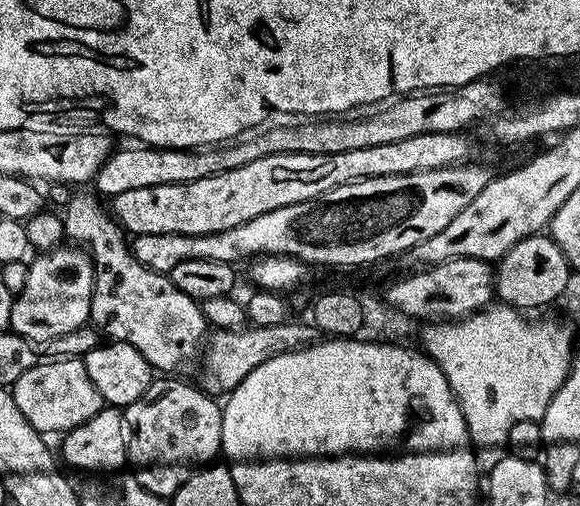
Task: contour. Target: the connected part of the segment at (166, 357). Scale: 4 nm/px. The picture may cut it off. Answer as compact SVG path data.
M75 195L73 200L64 208L64 216L67 221L67 237L75 245L81 246L89 252L94 262L94 289L90 299L89 323L97 328L103 337L111 341L119 340L125 344L136 346L144 358L153 368L162 374L174 374L177 368L185 366L189 360L199 359L200 349L208 336L208 325L202 306L199 301L193 300L184 290L180 290L170 281L165 272L157 272L140 262L136 262L133 252L130 250L127 233L121 224L114 219L109 211L102 209L103 201L97 195Z

